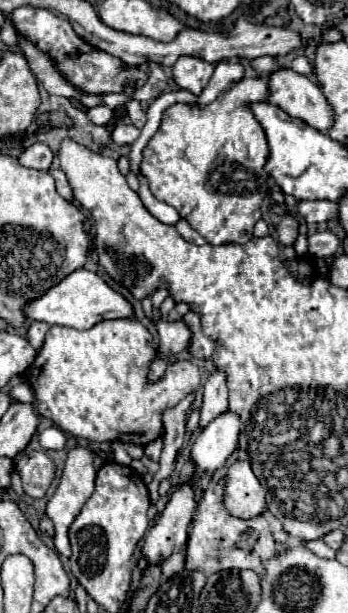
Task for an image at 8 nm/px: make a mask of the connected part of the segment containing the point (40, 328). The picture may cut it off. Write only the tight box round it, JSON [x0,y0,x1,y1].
[27,321,49,349]

